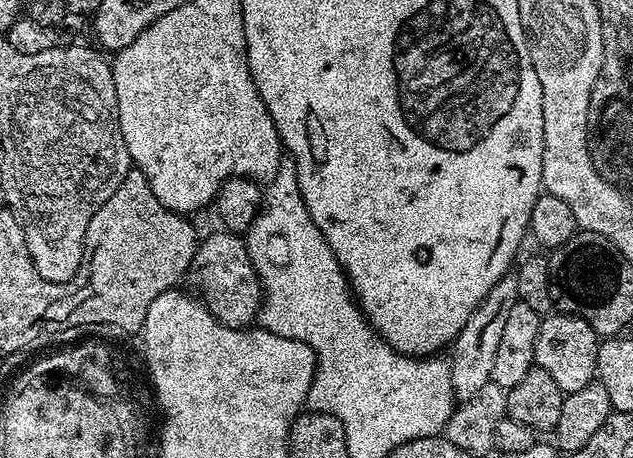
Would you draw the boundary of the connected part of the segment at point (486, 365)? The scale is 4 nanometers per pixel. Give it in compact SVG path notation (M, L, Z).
M506 277L495 281L491 293L487 293L487 297L483 297L483 301L471 313L471 317L467 317L467 325L463 325L463 329L451 344L453 356L448 356L447 359L454 400L464 401L475 397L475 393L479 393L483 385L490 383L491 368L507 322L507 313L518 301L519 285L516 278Z

